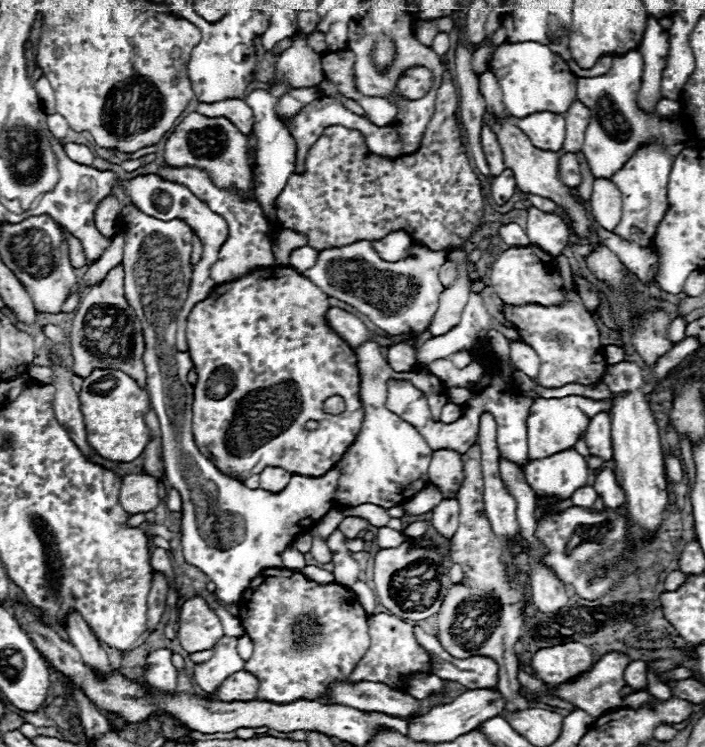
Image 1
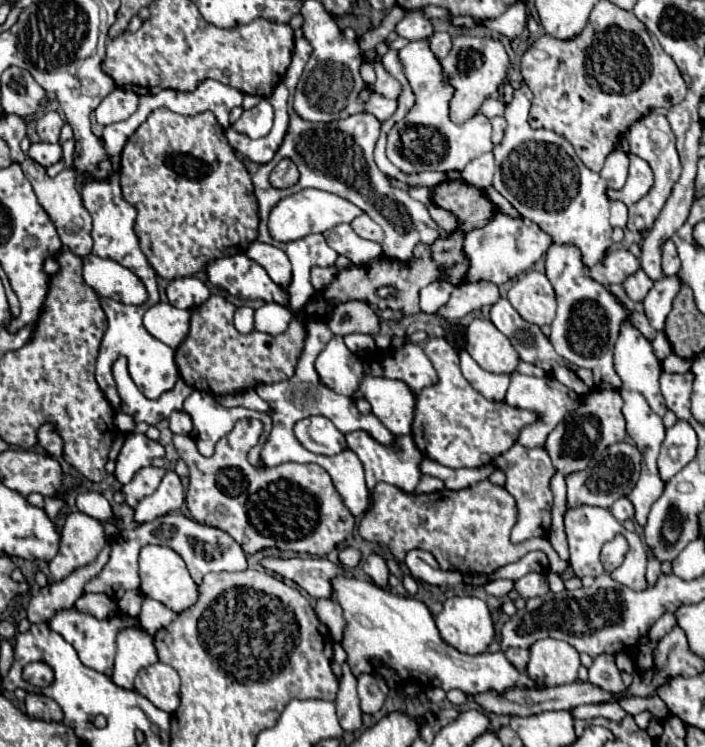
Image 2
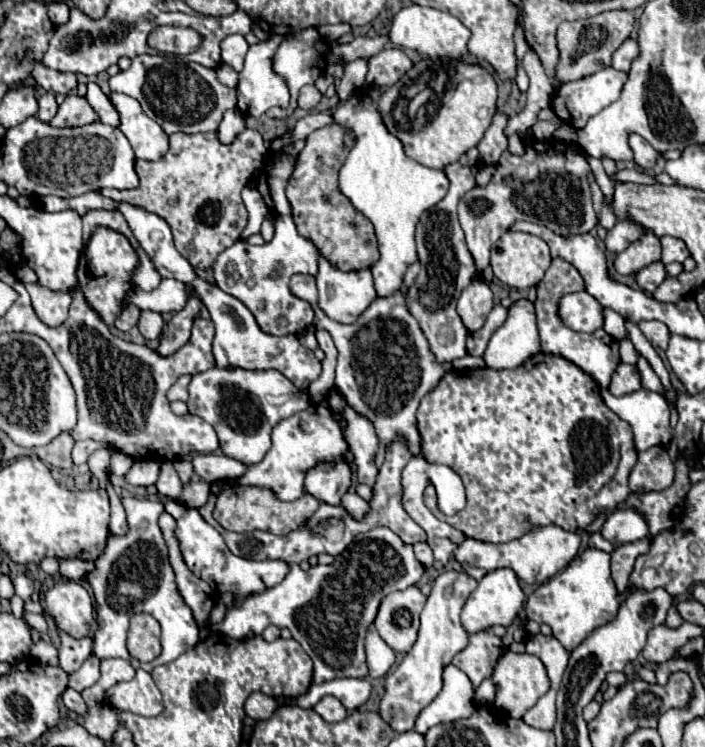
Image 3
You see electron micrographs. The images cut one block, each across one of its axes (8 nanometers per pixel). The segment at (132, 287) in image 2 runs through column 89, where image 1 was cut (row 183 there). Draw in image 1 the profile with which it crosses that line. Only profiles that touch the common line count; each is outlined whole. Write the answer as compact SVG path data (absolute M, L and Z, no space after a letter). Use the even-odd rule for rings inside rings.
M270 82L266 90L262 90L262 88L252 90L248 94L248 98L244 100L252 108L252 114L254 114L252 132L258 136L258 156L256 156L256 164L254 164L256 196L258 196L262 210L266 212L266 216L272 224L278 224L276 212L274 212L274 196L278 196L282 192L288 176L296 170L296 140L292 138L288 128L278 120L278 114L276 114L276 104L290 90L294 90L294 88L286 82Z

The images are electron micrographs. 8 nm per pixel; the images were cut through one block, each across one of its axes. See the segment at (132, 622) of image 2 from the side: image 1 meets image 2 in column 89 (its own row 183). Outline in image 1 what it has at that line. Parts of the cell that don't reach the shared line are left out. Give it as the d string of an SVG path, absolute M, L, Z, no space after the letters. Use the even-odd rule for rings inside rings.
M646 144L634 152L634 156L616 172L610 176L610 180L616 184L616 188L622 194L622 220L618 228L614 230L626 240L634 240L642 246L652 244L656 224L662 220L668 202L666 202L666 186L668 186L668 174L672 168L672 156L666 148L658 148L654 144Z

